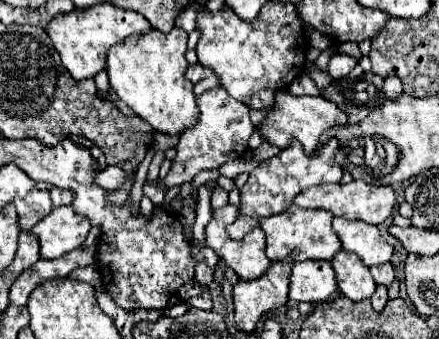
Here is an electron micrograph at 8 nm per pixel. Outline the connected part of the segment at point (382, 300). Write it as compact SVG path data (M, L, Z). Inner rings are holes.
M379 285L377 291L375 291L373 297L371 297L371 305L373 305L375 311L383 311L385 303L387 303L387 287L381 287L381 285Z

